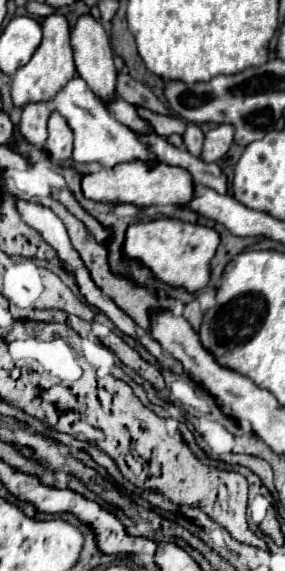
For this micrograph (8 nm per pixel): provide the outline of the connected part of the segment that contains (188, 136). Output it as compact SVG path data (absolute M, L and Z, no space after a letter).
M187 124L187 130L183 134L183 142L185 142L185 148L193 154L193 156L199 156L201 154L201 148L203 148L203 132L197 124Z

